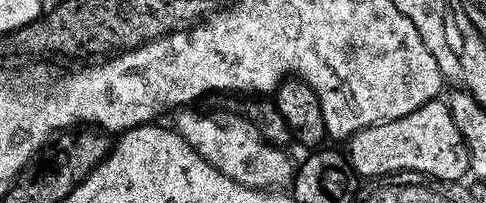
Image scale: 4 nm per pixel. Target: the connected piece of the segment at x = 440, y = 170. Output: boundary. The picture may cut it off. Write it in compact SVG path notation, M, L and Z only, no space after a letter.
M442 100L424 104L416 108L416 112L408 112L408 116L364 128L348 139L347 146L350 147L345 147L344 153L362 180L381 178L383 174L399 174L402 170L427 174L441 182L462 182L470 174L464 136L453 123L447 103Z

